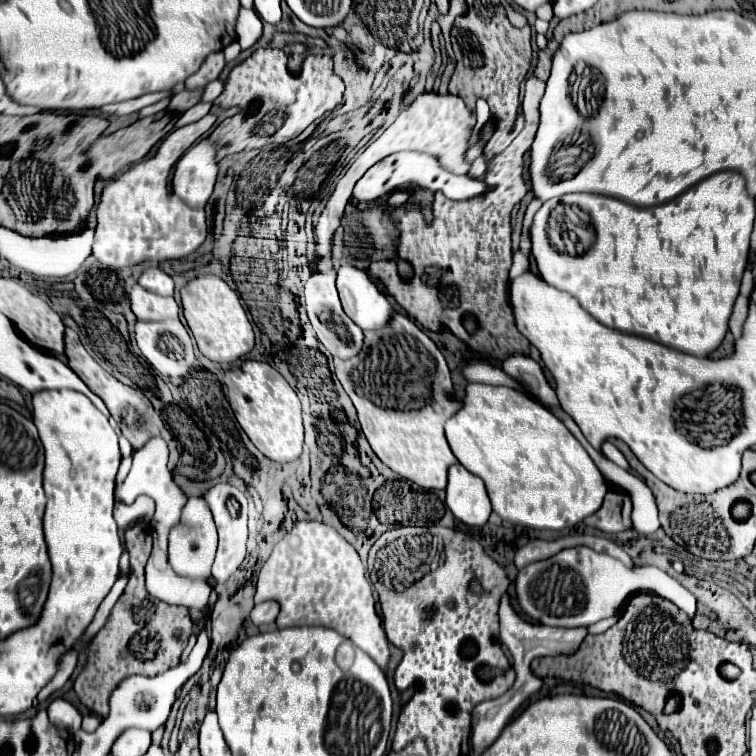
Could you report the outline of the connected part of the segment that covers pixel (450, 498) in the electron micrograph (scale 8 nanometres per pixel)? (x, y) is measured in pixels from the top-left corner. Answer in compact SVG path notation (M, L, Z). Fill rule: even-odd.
M460 463L448 469L446 505L466 525L484 525L492 513L482 479L466 471Z

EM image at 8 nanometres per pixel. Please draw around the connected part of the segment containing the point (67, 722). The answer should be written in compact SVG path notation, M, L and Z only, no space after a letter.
M62 697L54 699L48 705L48 717L50 717L50 723L54 723L56 727L70 729L72 733L80 729L80 721L82 721L80 711L70 701L66 701Z

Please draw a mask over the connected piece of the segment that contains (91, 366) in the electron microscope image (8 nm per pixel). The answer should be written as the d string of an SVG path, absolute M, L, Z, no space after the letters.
M66 327L66 357L68 357L68 367L80 375L80 379L90 387L92 393L96 393L108 407L110 415L116 419L120 431L124 437L128 437L128 441L132 443L134 449L140 449L144 443L148 443L148 439L152 439L154 435L160 435L162 439L166 439L168 447L170 447L170 461L168 461L168 467L174 469L176 461L178 461L178 449L176 449L176 439L174 435L166 429L164 421L160 419L160 415L154 411L150 399L140 391L140 389L134 389L134 387L128 387L124 383L120 383L116 377L112 377L108 371L104 371L90 355L88 351L84 349L84 345L80 343L76 331L72 331L70 327Z

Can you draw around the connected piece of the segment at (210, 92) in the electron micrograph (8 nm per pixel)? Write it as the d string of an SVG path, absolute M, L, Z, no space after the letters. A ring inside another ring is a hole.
M212 81L206 85L202 101L214 101L222 91L224 91L224 81Z

